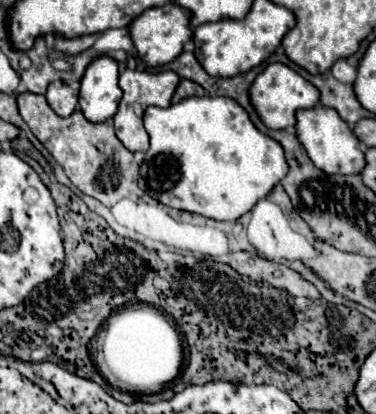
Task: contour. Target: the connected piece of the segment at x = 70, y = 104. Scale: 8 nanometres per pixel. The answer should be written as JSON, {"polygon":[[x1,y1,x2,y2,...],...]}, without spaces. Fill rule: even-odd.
{"polygon":[[54,81,54,83,50,83,50,87,48,87,46,99,48,99,48,105,50,105,60,117,68,117,68,115,72,115,72,113,76,111,78,91,72,89,70,85,62,83,62,81]]}

